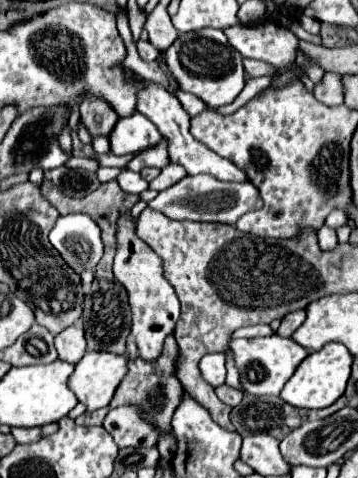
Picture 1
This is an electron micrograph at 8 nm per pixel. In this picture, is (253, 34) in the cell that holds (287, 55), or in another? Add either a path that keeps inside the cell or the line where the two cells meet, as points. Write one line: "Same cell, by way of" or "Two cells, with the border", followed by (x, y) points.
Same cell, by way of (274, 35), (265, 40)

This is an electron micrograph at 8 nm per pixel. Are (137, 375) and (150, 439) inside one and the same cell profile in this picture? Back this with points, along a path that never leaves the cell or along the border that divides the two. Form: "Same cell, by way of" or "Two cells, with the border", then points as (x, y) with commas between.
Two cells, with the border (102, 426), (107, 413), (111, 409), (121, 405), (140, 406), (144, 410), (144, 418), (152, 422), (153, 425), (156, 425), (160, 434)

